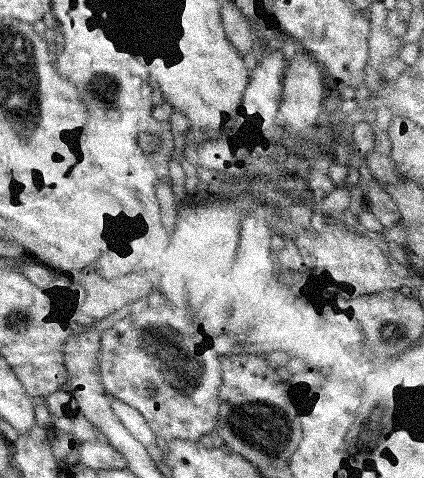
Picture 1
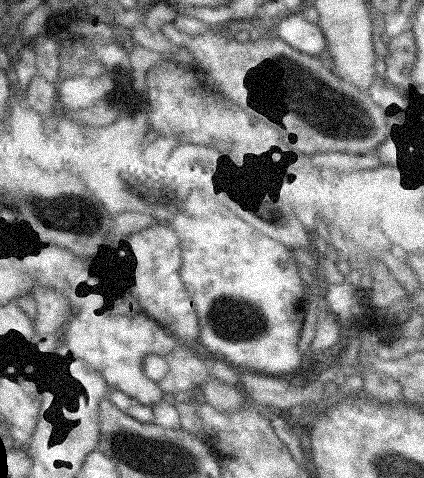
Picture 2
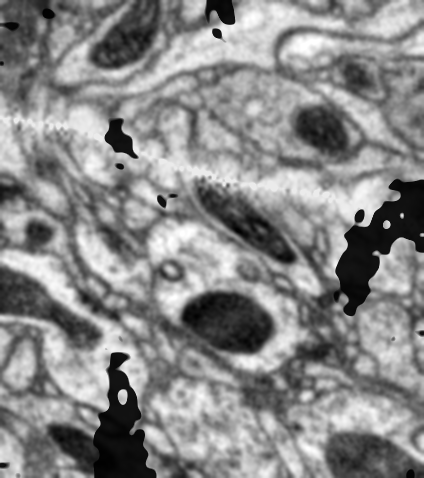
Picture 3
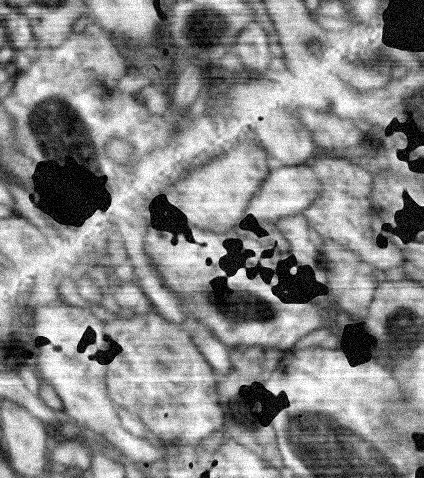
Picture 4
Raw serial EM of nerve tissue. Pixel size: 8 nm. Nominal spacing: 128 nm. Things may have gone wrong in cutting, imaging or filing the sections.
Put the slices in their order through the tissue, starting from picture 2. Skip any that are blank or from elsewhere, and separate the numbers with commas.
2, 3, 4, 1

